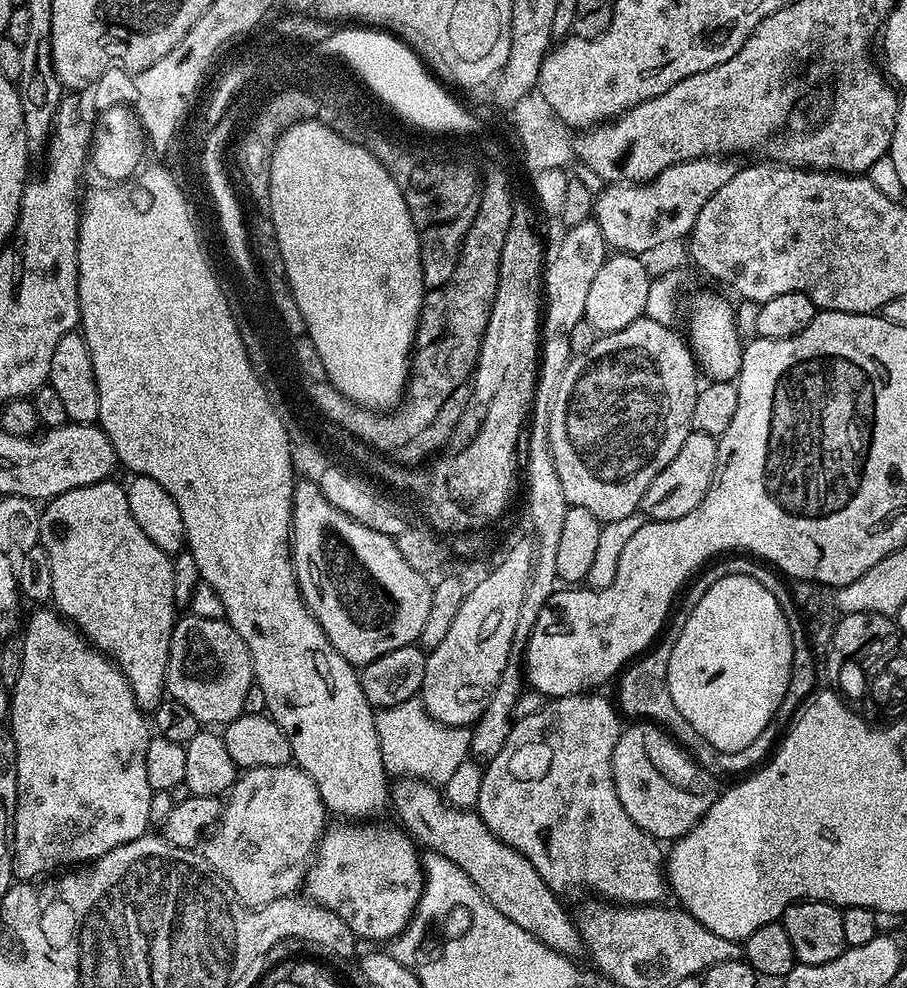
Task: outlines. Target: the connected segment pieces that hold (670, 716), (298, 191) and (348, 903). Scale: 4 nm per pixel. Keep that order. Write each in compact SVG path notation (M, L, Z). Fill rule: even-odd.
M724 558L721 559L724 560L721 564L713 563L711 566L705 567L703 571L701 571L699 575L683 589L682 596L685 596L688 601L684 601L683 598L675 601L674 607L670 613L670 619L665 623L655 643L653 643L643 654L635 657L635 659L633 659L618 676L618 681L620 680L620 704L618 700L619 711L623 713L625 717L628 715L632 716L628 718L635 718L640 722L653 722L665 730L670 726L674 726L671 735L675 737L689 753L691 753L695 763L699 764L701 768L705 768L708 764L716 766L716 749L710 750L711 743L706 742L706 738L702 738L696 733L694 726L690 726L690 722L686 722L686 718L682 718L682 714L678 714L678 706L674 706L674 698L670 698L670 686L668 685L668 663L670 662L670 654L672 653L674 642L678 642L678 634L686 622L686 618L690 611L690 605L698 603L700 601L700 596L706 594L706 590L710 590L710 586L714 586L714 582L718 582L724 576L752 576L755 580L763 582L777 598L787 597L790 592L789 585L785 583L775 571L765 567L763 563L757 562L752 558L744 558L748 560L728 559L732 558Z
M317 119L292 122L285 127L276 140L270 162L270 198L266 205L270 221L276 228L277 246L280 247L279 263L284 264L283 275L288 282L294 302L305 319L305 333L317 351L318 358L325 368L334 388L347 399L361 408L392 410L400 403L409 383L410 357L413 355L412 335L416 332L416 323L422 320L421 308L424 304L426 289L422 278L422 262L420 261L420 232L415 222L411 220L402 191L398 183L387 172L385 166L374 158L373 154L360 145L340 137L327 125Z
M336 822L333 826L325 827L323 835L320 837L319 844L316 845L315 853L307 865L304 883L302 885L302 892L305 897L313 905L325 908L326 910L334 910L334 914L338 914L338 918L342 918L342 922L346 922L346 926L350 926L350 930L361 941L364 940L385 940L391 942L404 932L404 928L412 920L414 910L420 901L420 895L424 889L424 869L421 868L421 853L418 851L417 845L414 843L411 836L404 831L403 827L395 826L391 828L388 824L372 824L376 822Z

